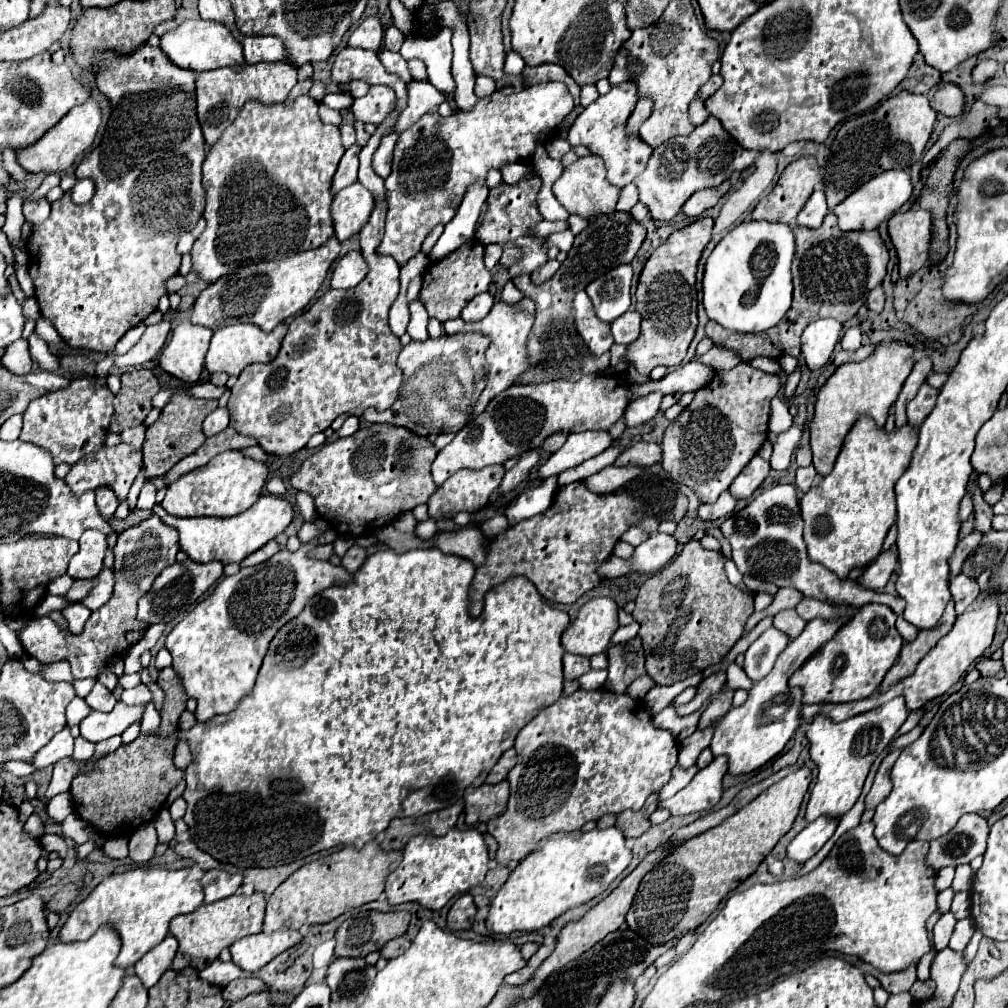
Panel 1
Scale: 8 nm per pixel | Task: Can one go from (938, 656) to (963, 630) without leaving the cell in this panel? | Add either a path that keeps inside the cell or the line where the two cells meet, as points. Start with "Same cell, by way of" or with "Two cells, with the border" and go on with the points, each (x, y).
Same cell, by way of (952, 645)

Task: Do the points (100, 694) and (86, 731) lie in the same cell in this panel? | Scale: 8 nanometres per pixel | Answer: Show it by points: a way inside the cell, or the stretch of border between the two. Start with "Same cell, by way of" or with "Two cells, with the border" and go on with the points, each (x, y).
Two cells, with the border (91, 711), (100, 711), (105, 713), (111, 712), (115, 708), (115, 705), (117, 705), (117, 702)

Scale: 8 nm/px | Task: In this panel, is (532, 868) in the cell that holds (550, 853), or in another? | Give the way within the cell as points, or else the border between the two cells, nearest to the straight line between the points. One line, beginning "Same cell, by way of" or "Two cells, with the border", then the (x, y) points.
Same cell, by way of (542, 864)

